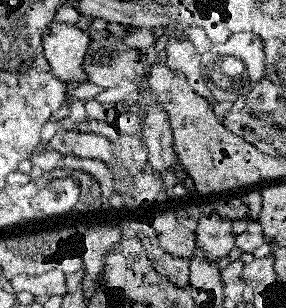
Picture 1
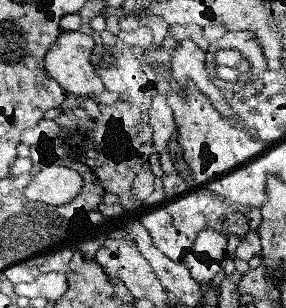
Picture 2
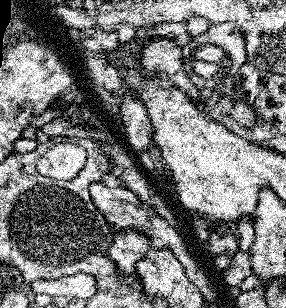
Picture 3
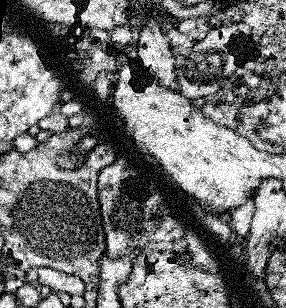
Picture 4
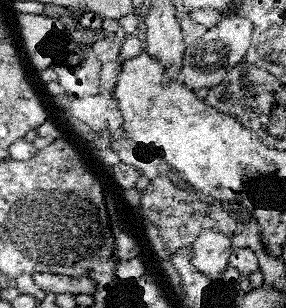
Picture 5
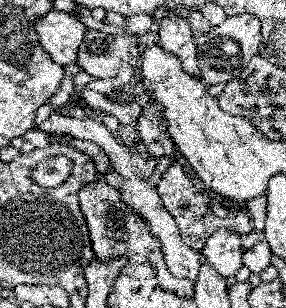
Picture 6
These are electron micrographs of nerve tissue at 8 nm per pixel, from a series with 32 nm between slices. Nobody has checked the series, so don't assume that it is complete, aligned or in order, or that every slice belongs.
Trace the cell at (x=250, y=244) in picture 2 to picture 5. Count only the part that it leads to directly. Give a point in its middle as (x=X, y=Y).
(x=243, y=259)

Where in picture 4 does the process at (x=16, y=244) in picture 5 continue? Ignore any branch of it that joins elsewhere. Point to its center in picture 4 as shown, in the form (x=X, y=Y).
(x=50, y=217)

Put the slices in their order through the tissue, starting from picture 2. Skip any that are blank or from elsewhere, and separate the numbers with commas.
2, 3, 1, 6, 4, 5

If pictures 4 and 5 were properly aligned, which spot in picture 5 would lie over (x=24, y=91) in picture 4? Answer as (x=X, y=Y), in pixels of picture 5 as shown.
(x=25, y=96)

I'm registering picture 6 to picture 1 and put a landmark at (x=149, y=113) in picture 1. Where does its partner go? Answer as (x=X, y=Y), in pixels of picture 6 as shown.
(x=146, y=101)

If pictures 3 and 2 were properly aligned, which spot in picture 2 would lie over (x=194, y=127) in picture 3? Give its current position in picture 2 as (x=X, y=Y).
(x=215, y=129)

